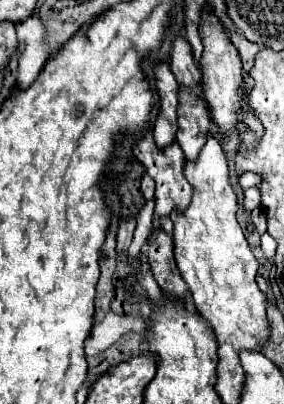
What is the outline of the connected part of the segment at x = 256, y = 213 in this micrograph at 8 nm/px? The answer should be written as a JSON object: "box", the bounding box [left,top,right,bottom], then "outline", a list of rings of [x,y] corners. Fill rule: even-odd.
{"box":[251,207,267,235],"outline":[[[262,207],[251,212],[251,221],[260,235],[267,231],[266,213]]]}

